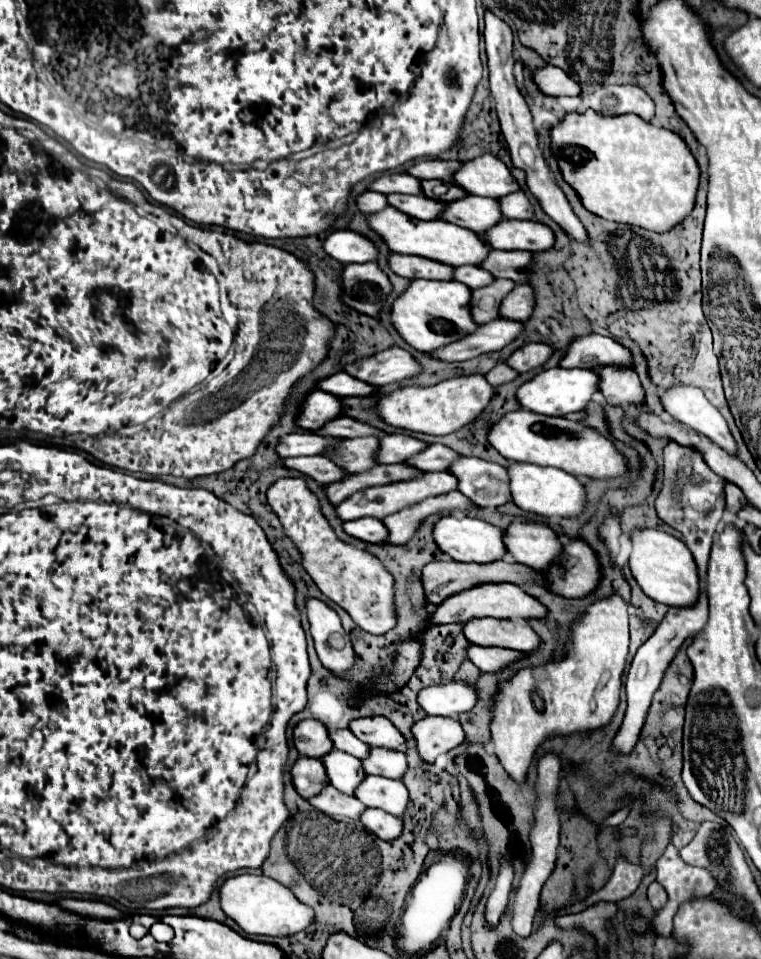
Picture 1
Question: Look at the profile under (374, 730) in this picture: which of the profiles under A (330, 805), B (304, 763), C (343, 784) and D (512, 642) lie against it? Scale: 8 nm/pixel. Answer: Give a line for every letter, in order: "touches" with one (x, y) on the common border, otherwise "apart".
A: apart
B: apart
C: apart
D: apart

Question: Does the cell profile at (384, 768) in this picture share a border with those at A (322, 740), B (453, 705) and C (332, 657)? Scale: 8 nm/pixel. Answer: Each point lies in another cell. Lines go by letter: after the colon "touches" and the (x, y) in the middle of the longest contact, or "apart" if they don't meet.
A: apart
B: apart
C: apart

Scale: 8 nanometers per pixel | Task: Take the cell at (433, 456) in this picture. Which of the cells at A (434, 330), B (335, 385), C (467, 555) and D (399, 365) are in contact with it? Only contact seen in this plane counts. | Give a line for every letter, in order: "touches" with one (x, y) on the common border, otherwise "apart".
A: apart
B: apart
C: apart
D: apart

